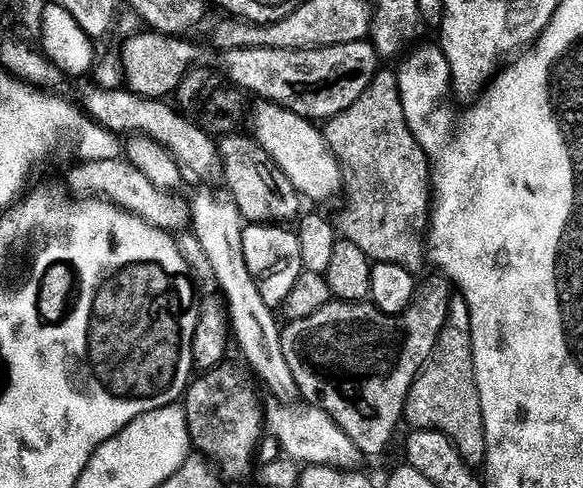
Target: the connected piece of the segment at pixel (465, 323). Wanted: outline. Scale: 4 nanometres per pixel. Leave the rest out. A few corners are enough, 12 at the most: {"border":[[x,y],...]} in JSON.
{"border":[[454,296],[406,423],[438,430],[484,467],[471,312]]}

